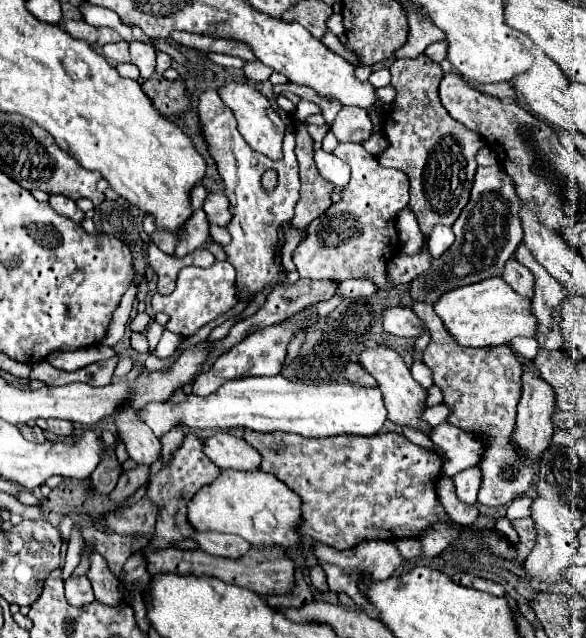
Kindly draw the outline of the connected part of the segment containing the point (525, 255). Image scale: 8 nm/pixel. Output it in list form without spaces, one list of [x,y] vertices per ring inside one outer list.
[[[520,244],[516,248],[514,258],[524,264],[528,270],[532,270],[534,278],[536,278],[536,294],[532,298],[532,312],[538,318],[538,334],[536,340],[540,344],[540,348],[546,350],[560,350],[564,346],[562,334],[560,334],[560,304],[564,300],[564,292],[560,282],[556,282],[556,278],[552,278],[538,262],[536,258],[532,258],[532,252]]]

